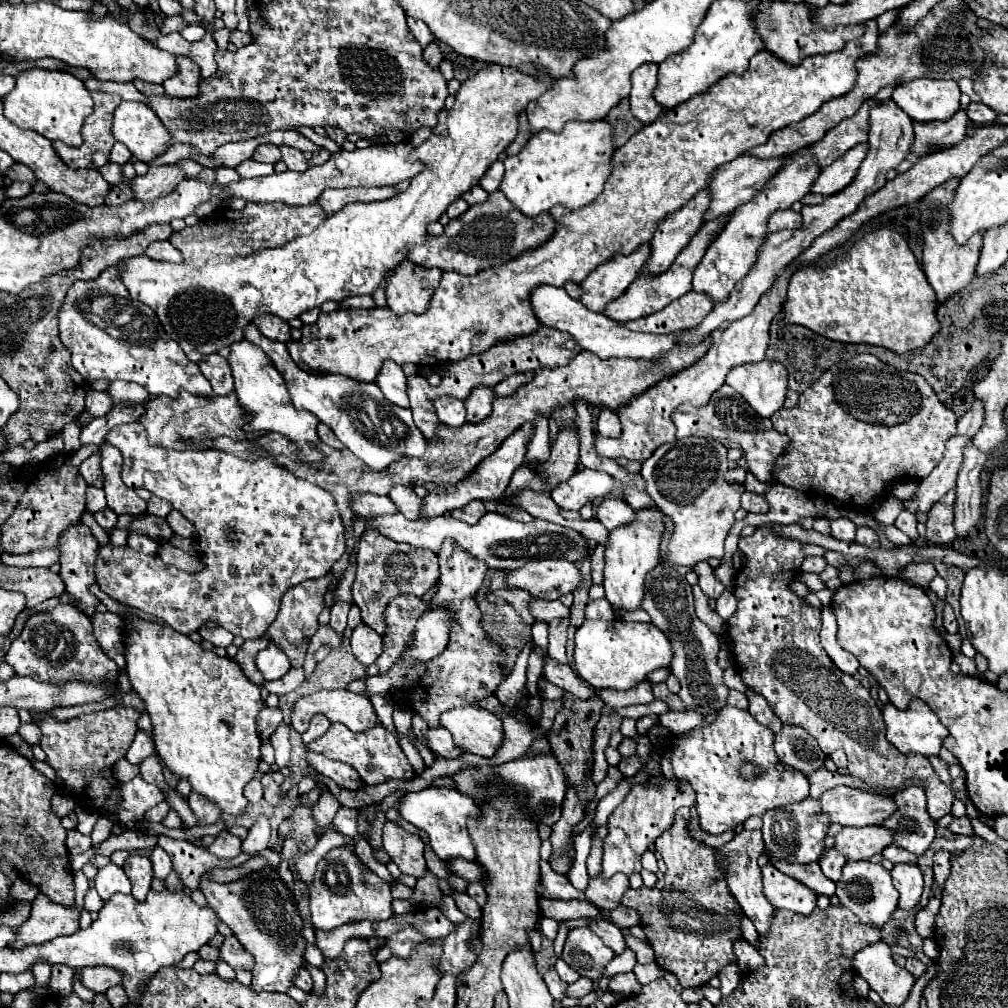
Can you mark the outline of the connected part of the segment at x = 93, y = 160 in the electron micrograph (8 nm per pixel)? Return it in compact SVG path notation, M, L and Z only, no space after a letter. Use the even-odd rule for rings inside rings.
M92 92L94 100L94 112L86 118L82 126L82 146L72 148L64 142L52 142L54 150L60 154L60 158L72 166L72 168L92 168L98 170L108 162L110 150L114 146L112 136L112 116L114 110L120 106L122 98L104 94L104 92Z

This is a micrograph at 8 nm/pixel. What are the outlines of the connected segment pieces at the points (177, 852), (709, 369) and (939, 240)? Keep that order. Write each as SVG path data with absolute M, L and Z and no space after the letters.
M158 836L158 846L162 846L168 852L168 856L174 862L174 870L180 874L180 878L188 890L198 888L198 880L206 870L212 870L214 866L234 868L251 858L248 854L240 853L232 860L220 860L220 858L214 858L204 848L196 848L196 846L188 844L186 840L172 840L168 836Z
M796 264L788 266L780 274L780 278L774 282L774 286L760 298L758 306L748 316L740 318L738 322L726 322L718 330L714 330L710 350L694 366L680 370L678 374L672 374L670 378L664 378L662 382L646 388L638 398L632 398L630 404L620 408L618 416L622 420L622 436L606 438L606 436L598 434L594 440L598 454L612 458L612 460L616 460L620 456L624 456L626 460L638 460L638 462L648 460L658 446L676 440L672 412L682 402L692 402L694 406L704 406L710 400L710 396L724 384L726 374L734 366L764 360L764 354L766 354L766 348L770 342L770 334L768 334L770 322L782 310L782 302L786 298L786 290L788 290L788 280L794 272L796 272Z
M960 178L946 180L942 186L936 186L934 190L930 190L930 194L926 194L918 202L920 230L922 230L922 240L924 240L924 272L926 272L930 286L934 288L940 304L972 282L976 264L978 264L978 256L980 256L980 248L982 248L982 238L984 238L984 230L982 230L982 234L974 234L970 238L970 242L966 242L962 246L958 246L958 242L954 242L954 238L950 238L950 202L954 198L954 190L958 188L958 182L960 182Z

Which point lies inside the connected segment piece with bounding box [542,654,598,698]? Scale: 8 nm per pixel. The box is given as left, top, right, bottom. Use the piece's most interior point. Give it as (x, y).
(560, 674)

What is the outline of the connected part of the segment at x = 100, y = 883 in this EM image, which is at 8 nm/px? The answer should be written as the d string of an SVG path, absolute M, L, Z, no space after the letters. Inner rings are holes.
M108 864L108 866L100 868L94 882L96 882L96 892L100 894L100 898L104 902L108 902L110 896L116 892L130 894L130 880L124 874L124 870L116 864Z

